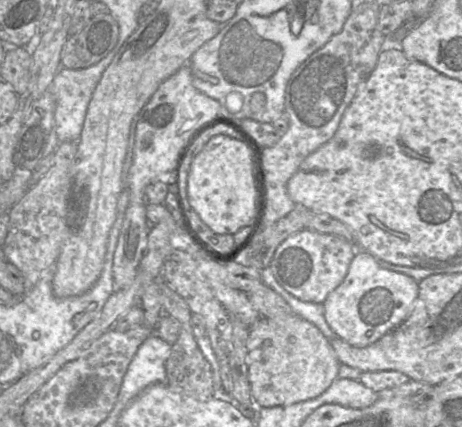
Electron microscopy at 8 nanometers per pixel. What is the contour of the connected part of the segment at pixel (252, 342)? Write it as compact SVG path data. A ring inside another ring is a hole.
M296 314L260 317L249 327L248 379L252 399L261 407L291 405L325 392L341 366L330 340L311 322Z

